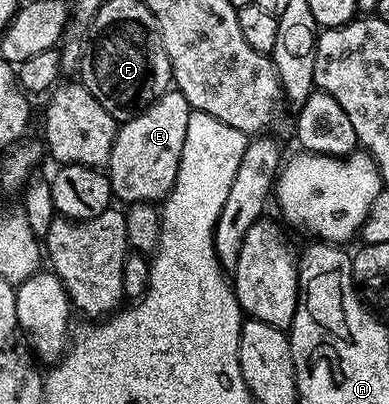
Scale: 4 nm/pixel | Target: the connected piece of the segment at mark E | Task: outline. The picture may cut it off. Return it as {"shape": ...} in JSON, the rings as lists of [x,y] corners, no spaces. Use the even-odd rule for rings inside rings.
{"shape":[[[172,87],[154,104],[140,110],[117,128],[114,147],[106,166],[112,195],[117,202],[163,202],[176,182],[182,143],[186,143],[186,127],[192,112],[180,90]]]}

